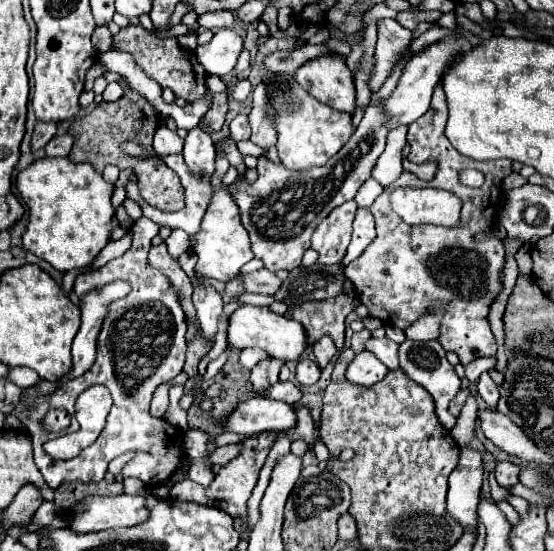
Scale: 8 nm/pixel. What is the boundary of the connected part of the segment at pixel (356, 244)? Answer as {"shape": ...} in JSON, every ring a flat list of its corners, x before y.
{"shape":[[357,213,353,223,353,239,343,259,343,265,349,265,353,259,357,259,373,239,375,239,375,217,371,213]]}

